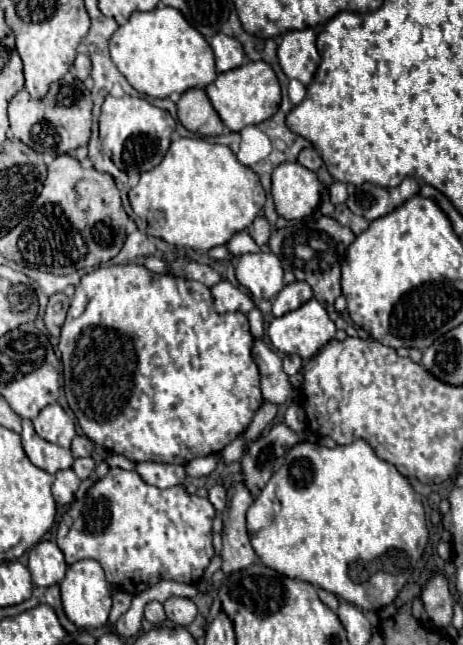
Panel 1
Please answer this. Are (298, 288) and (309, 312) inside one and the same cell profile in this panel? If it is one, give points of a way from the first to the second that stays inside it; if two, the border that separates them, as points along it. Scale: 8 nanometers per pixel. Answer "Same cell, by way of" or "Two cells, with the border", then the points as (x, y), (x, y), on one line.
Two cells, with the border (275, 317), (281, 317), (286, 313), (290, 313), (290, 311), (295, 311), (304, 303), (314, 298)

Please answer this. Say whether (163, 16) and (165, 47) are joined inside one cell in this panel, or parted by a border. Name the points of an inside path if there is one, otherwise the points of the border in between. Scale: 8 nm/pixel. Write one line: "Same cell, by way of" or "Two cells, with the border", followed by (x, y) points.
Same cell, by way of (167, 37)

